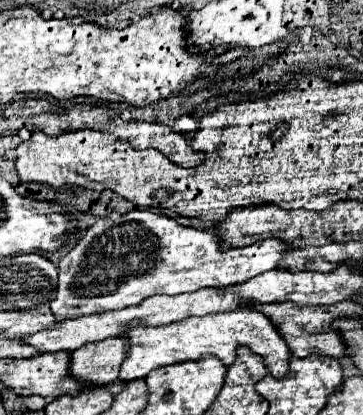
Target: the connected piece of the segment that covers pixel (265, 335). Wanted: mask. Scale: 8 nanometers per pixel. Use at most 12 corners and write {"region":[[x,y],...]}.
{"region":[[251,309],[161,325],[133,321],[119,381],[157,367],[235,349],[261,355],[271,375],[287,373],[289,347]]}

